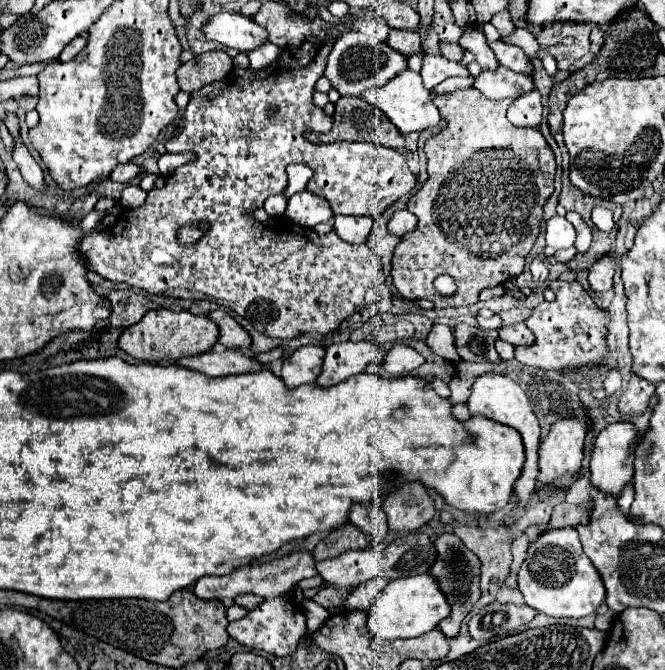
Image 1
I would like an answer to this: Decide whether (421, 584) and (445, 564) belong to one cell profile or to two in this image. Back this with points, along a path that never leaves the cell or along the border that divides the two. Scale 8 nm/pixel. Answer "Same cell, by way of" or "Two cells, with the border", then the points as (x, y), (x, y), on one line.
Two cells, with the border (429, 572), (432, 574), (432, 577), (436, 577), (438, 580), (452, 608), (449, 617), (446, 617), (438, 625), (438, 628)

